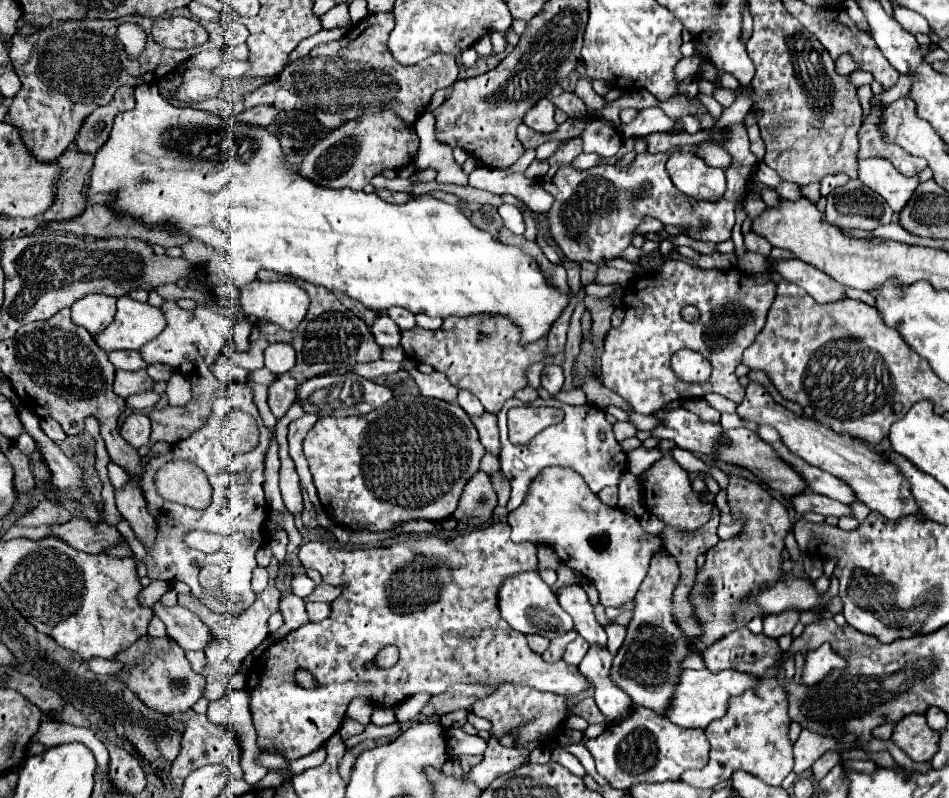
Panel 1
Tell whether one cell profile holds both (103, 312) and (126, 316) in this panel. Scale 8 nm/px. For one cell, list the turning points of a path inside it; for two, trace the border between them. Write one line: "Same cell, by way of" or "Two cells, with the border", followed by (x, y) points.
Two cells, with the border (95, 339), (113, 321), (113, 318), (116, 314), (116, 303), (118, 297)

